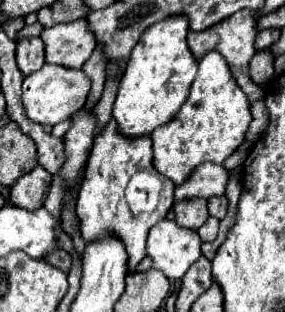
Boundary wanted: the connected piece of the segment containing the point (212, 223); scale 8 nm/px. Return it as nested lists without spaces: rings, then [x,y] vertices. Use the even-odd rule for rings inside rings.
[[[210,216],[210,218],[200,226],[198,236],[202,238],[202,242],[212,242],[212,240],[216,240],[216,236],[218,236],[218,224],[220,224],[220,220]]]

